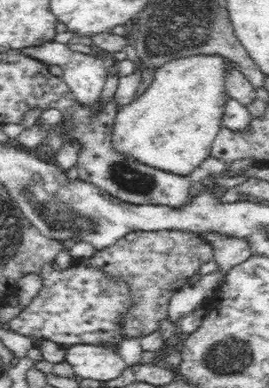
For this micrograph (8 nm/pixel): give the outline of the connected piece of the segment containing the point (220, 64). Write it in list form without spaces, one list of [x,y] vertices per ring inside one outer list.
[[[221,55],[180,57],[160,66],[155,70],[154,81],[142,96],[134,98],[130,105],[123,106],[117,113],[112,128],[114,149],[122,156],[132,157],[156,170],[189,177],[210,156],[213,140],[223,126],[221,121],[229,98],[225,86],[228,70],[229,60]]]

